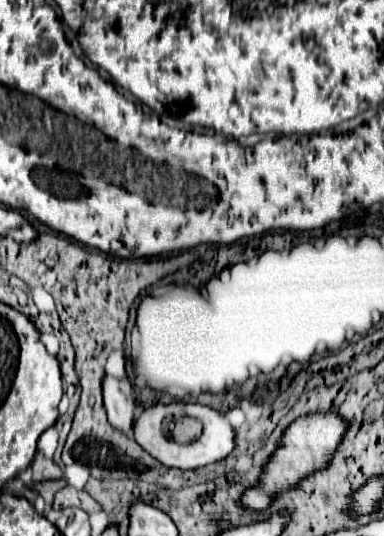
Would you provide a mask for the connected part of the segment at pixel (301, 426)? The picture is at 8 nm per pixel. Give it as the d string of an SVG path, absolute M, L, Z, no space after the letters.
M336 413L306 415L306 419L298 419L296 423L292 423L282 437L282 447L278 451L274 451L270 463L266 465L266 469L262 473L262 487L246 491L246 495L242 497L242 503L252 509L266 509L270 503L270 497L274 493L282 491L284 487L292 487L304 475L324 467L326 461L330 459L330 455L334 453L336 445L340 443L344 429L346 429L346 421L342 417L338 417Z

